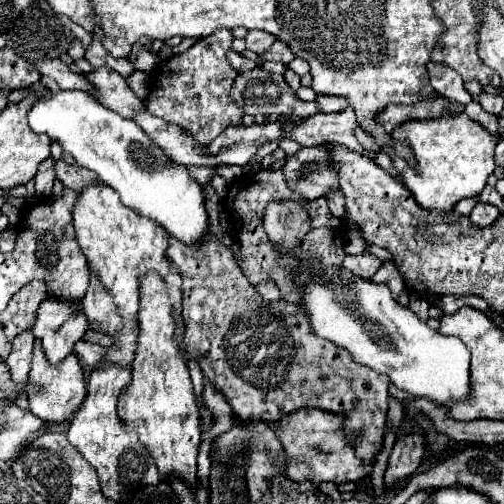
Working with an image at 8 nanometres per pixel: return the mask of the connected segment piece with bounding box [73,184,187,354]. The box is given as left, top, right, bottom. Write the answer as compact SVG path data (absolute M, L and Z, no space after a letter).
M97 184L93 188L85 188L79 194L79 200L73 210L73 224L77 242L83 254L89 260L95 276L101 280L103 288L113 296L113 304L117 306L117 314L123 318L125 328L135 328L139 324L139 276L147 272L157 272L167 286L171 304L173 304L173 318L177 324L177 348L187 354L187 346L183 342L185 334L185 320L181 316L181 274L169 262L165 250L169 246L169 234L165 228L157 226L153 220L139 216L137 212L129 210L121 204L117 192L105 184Z

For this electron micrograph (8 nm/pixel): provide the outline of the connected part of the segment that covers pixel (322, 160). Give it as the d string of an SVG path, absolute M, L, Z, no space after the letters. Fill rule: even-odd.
M325 146L299 148L293 156L285 158L283 174L293 192L303 194L307 200L325 196L329 188L339 188L337 172L329 164L329 152Z

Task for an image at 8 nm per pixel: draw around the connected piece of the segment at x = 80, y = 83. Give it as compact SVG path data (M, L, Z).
M59 58L53 60L41 60L41 64L35 66L37 72L41 72L43 86L49 88L51 92L61 92L61 90L83 90L89 94L95 94L95 88L89 80L85 80L83 74L71 72L71 68L61 62Z

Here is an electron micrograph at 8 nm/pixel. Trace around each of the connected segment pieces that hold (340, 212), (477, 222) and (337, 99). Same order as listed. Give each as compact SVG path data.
M331 190L325 198L327 198L331 214L337 216L337 218L345 218L345 198L341 196L341 192L339 190Z
M477 202L469 214L469 220L471 220L471 226L475 226L475 228L487 228L497 220L497 216L499 216L497 206Z
M319 94L317 104L321 112L339 112L347 108L347 100L341 100L341 96L327 96L327 94Z

